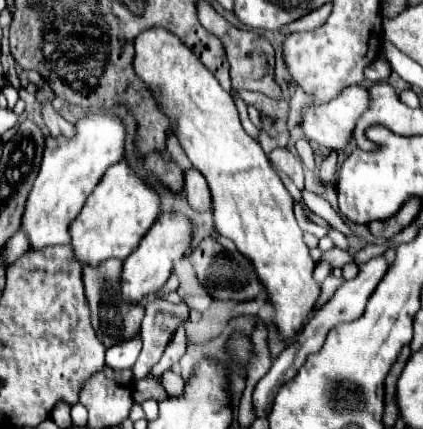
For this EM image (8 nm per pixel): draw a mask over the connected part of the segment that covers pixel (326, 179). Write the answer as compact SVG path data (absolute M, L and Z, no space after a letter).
M329 153L319 167L319 179L325 185L333 185L337 179L337 153Z

